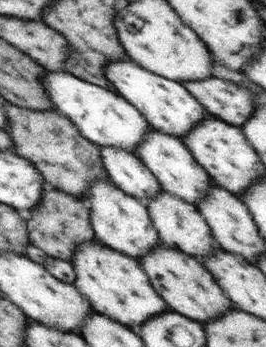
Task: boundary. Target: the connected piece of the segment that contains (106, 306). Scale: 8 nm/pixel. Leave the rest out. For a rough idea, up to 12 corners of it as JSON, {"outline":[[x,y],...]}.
{"outline":[[98,240],[71,262],[94,312],[135,330],[168,310],[136,258]]}

